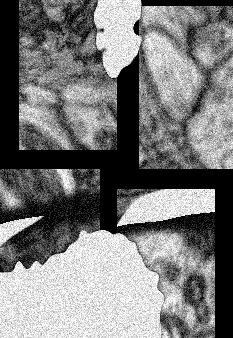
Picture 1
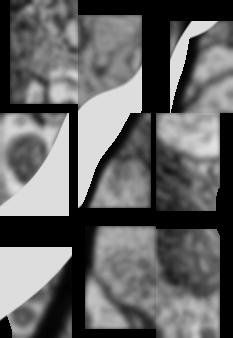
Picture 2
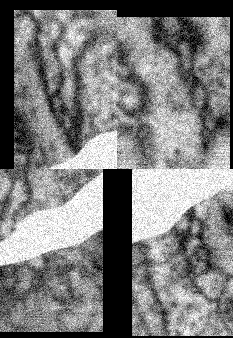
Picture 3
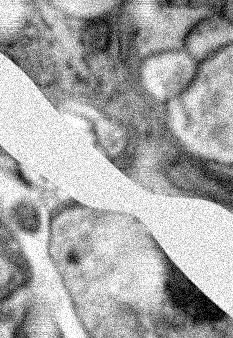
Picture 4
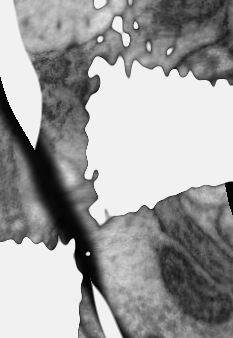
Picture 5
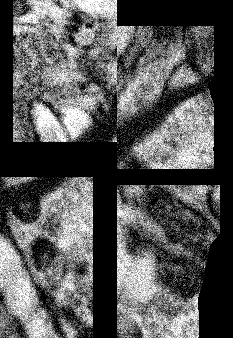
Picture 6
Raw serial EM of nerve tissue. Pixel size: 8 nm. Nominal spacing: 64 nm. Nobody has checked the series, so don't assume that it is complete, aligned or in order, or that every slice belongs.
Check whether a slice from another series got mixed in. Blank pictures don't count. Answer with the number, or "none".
3

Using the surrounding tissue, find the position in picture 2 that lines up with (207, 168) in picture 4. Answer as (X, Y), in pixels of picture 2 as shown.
(181, 162)

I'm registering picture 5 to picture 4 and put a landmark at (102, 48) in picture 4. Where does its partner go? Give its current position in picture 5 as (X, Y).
(59, 81)

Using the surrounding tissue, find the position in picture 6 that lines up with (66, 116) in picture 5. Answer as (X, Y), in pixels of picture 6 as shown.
(116, 86)

